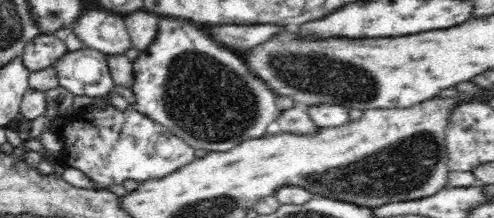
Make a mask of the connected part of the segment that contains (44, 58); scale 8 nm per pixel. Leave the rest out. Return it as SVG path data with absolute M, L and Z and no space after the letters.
M40 34L24 47L21 59L23 66L30 73L37 73L37 71L53 67L67 52L65 43L57 39L55 35Z

